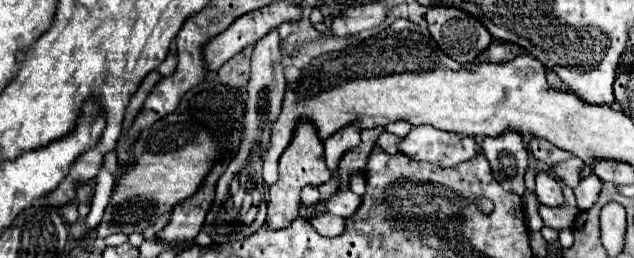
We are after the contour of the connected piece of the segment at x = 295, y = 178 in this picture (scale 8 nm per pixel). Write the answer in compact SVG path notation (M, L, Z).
M300 122L300 126L296 126L296 134L292 136L292 142L280 156L280 166L282 166L280 178L276 184L270 186L270 200L268 200L266 224L272 230L286 228L288 224L292 224L298 218L300 190L304 186L308 186L308 184L320 186L330 180L330 170L324 162L324 144L320 142L320 136L316 134L316 126L312 126L312 122Z

